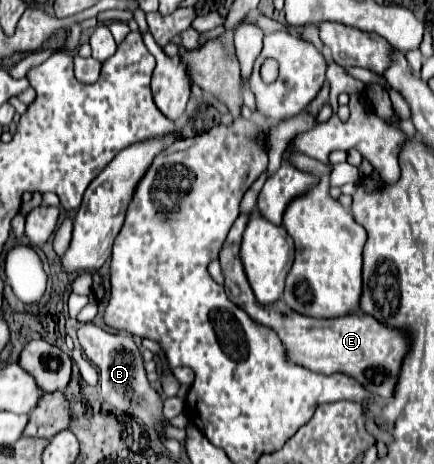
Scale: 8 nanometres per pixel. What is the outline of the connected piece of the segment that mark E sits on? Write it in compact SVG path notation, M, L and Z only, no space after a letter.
M267 170L257 178L257 182L247 190L243 202L241 202L241 212L239 218L235 220L219 262L223 268L223 276L225 276L225 292L227 296L241 306L255 322L273 328L281 342L287 348L289 360L295 364L303 364L305 368L313 370L313 372L321 372L321 374L333 374L333 372L343 372L351 378L355 378L357 382L361 382L369 392L381 396L383 400L393 400L393 390L397 386L397 378L401 374L401 362L405 360L405 354L409 354L409 346L411 346L411 336L405 330L397 330L391 326L385 326L383 322L375 320L369 314L349 314L343 318L333 318L333 320L317 320L317 318L307 318L301 316L297 312L293 312L291 308L285 306L285 302L275 302L275 304L259 304L249 280L245 278L245 268L241 266L241 258L239 258L239 248L241 248L241 234L245 232L245 226L249 224L251 218L251 210L255 210L255 202L257 196L263 188L267 180Z

